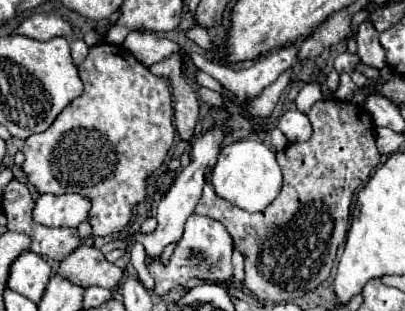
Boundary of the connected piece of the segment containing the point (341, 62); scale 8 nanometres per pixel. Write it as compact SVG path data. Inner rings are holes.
M343 53L343 55L339 55L337 59L335 59L335 69L339 71L339 73L343 73L343 71L353 71L355 69L355 65L357 65L357 55L351 55L351 53Z

